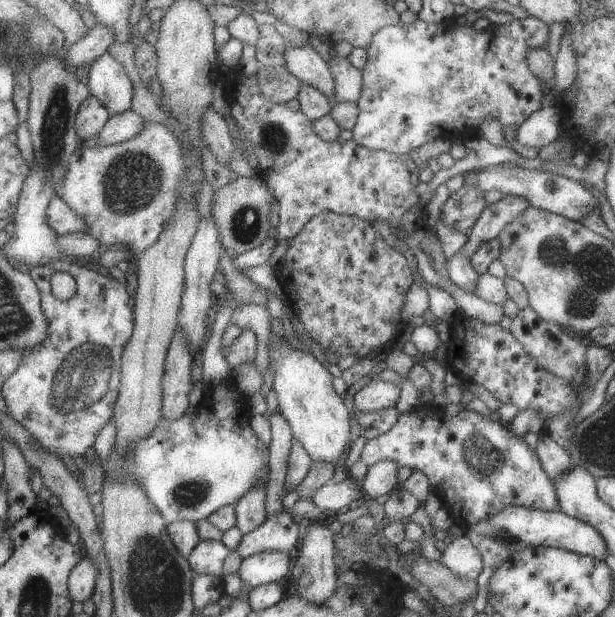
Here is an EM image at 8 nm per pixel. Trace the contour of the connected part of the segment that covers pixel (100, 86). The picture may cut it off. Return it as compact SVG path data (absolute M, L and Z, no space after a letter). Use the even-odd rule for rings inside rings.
M107 52L92 64L90 88L99 100L103 100L112 116L133 108L135 86L128 69L111 52Z

